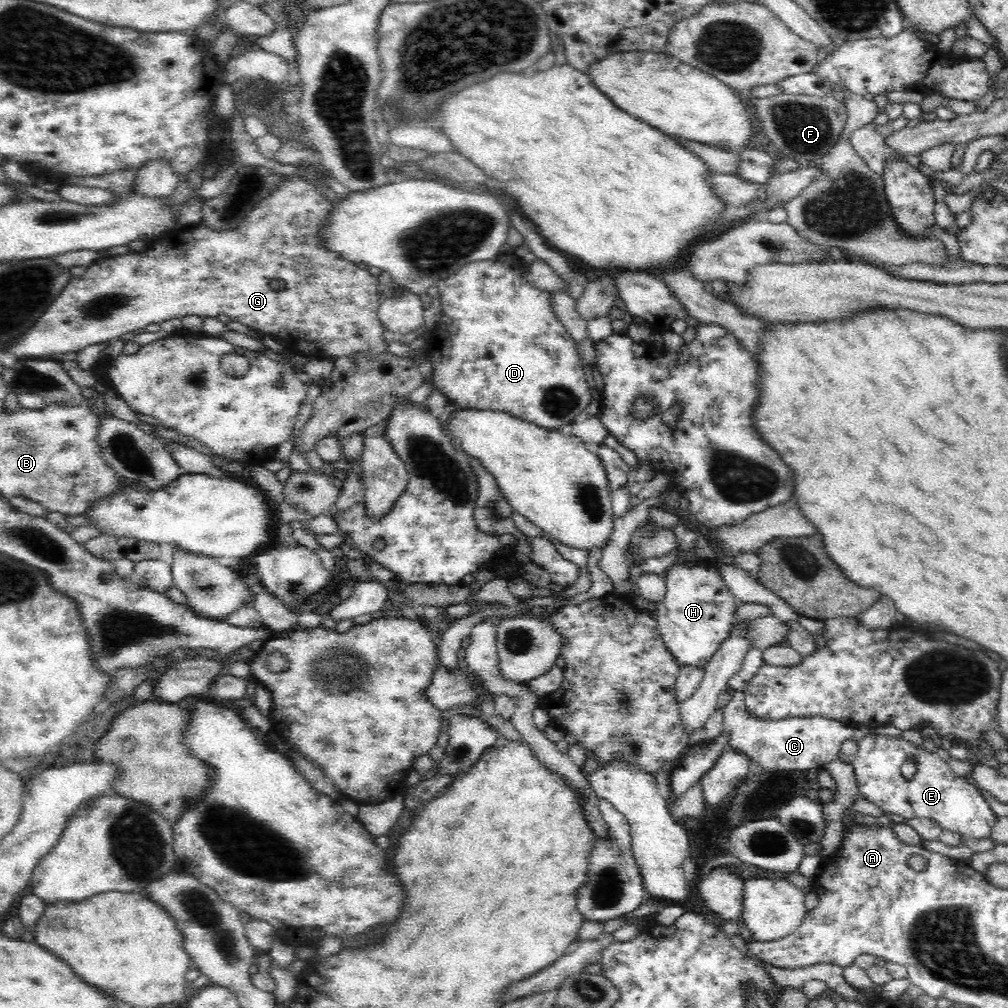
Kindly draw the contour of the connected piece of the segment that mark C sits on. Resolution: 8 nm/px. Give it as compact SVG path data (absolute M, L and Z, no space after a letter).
M743 690L734 691L732 698L723 709L723 735L730 738L729 749L750 757L766 770L823 769L830 762L839 759L842 744L853 737L855 729L852 724L823 716L758 719L748 712Z

